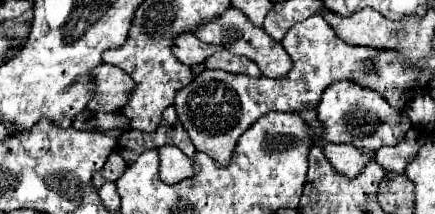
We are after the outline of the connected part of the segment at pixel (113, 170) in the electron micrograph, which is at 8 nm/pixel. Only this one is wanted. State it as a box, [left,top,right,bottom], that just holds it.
[94,152,126,188]

